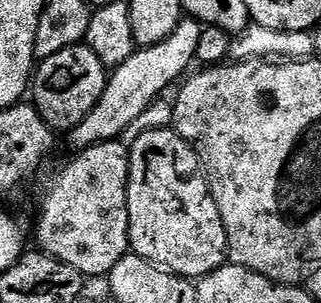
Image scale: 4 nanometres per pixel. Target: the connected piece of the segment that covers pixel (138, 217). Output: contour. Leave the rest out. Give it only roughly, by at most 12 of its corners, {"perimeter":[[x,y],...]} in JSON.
{"perimeter":[[172,127],[129,146],[133,256],[177,277],[227,264],[196,151]]}

